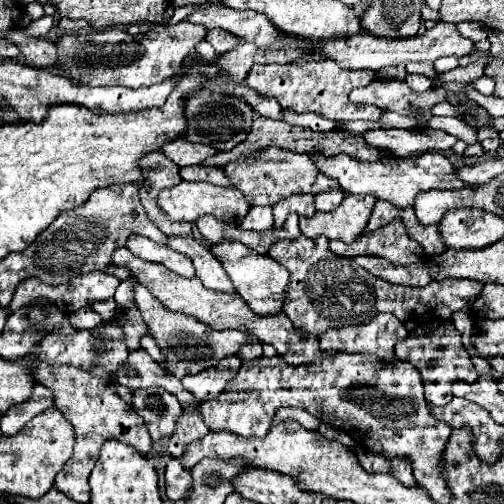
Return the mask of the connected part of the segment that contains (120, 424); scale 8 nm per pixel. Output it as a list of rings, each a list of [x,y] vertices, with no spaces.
[[[41,367],[41,371],[37,371],[37,381],[53,391],[55,407],[61,409],[61,413],[75,427],[77,441],[73,457],[69,459],[69,463],[65,463],[63,471],[59,471],[55,479],[55,487],[67,497],[79,503],[89,503],[89,471],[93,469],[105,439],[119,439],[123,443],[133,445],[145,455],[151,451],[153,443],[149,439],[145,423],[141,423],[141,417],[135,411],[129,411],[127,403],[117,393],[101,393],[97,389],[95,375],[91,375],[89,371],[73,367]]]

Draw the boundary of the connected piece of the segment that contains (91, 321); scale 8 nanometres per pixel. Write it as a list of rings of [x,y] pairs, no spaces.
[[[89,307],[71,313],[71,315],[69,315],[69,321],[71,321],[71,325],[73,325],[75,329],[81,329],[81,325],[99,325],[99,323],[103,323],[101,317],[99,317],[93,309],[89,309]]]

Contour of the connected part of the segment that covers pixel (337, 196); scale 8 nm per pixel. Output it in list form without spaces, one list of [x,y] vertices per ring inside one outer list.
[[[333,189],[333,191],[327,191],[327,193],[317,193],[315,195],[315,209],[317,211],[331,211],[335,207],[341,205],[345,193],[341,189]]]

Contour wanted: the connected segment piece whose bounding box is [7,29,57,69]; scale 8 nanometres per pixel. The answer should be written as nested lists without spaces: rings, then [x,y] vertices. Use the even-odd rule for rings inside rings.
[[[21,29],[11,31],[11,33],[7,35],[7,39],[13,41],[13,43],[21,49],[21,53],[23,53],[27,65],[39,67],[39,69],[57,67],[57,47],[55,47],[55,43],[45,41],[45,39],[27,37]]]

